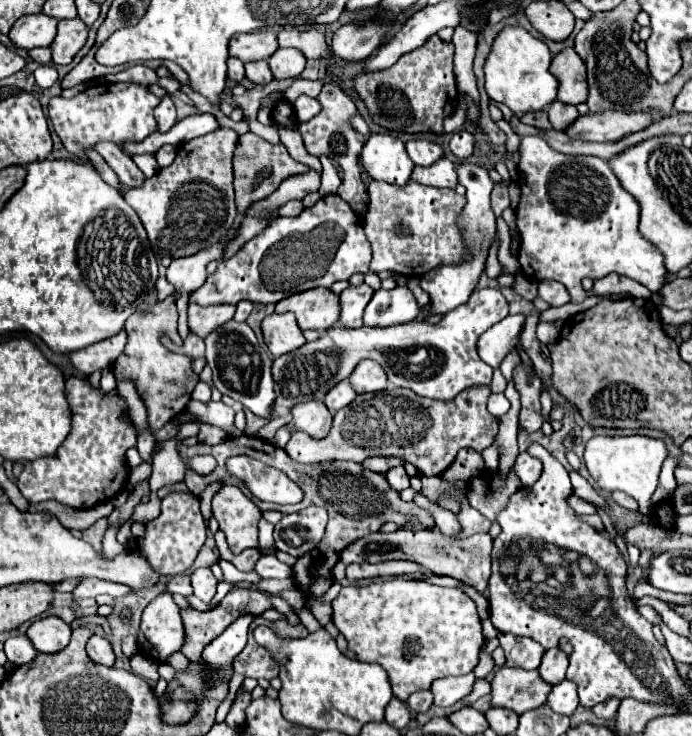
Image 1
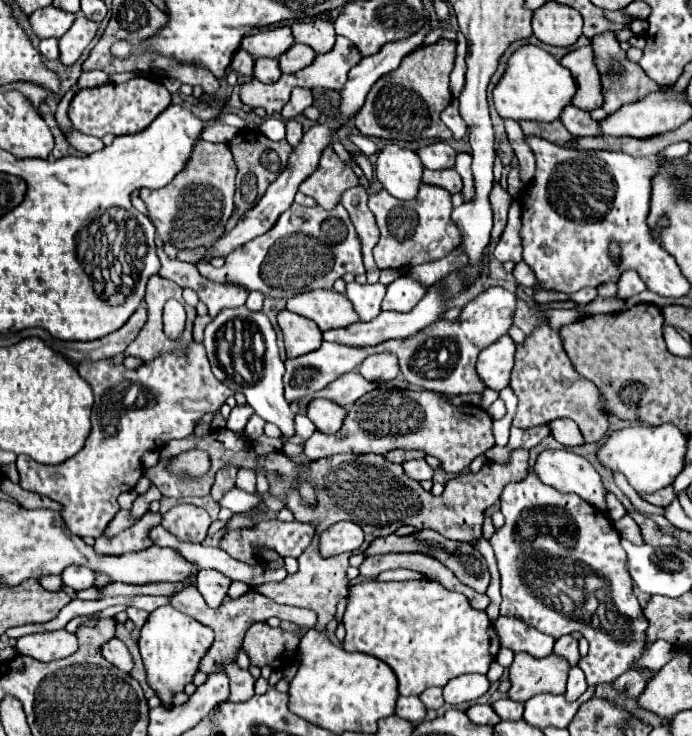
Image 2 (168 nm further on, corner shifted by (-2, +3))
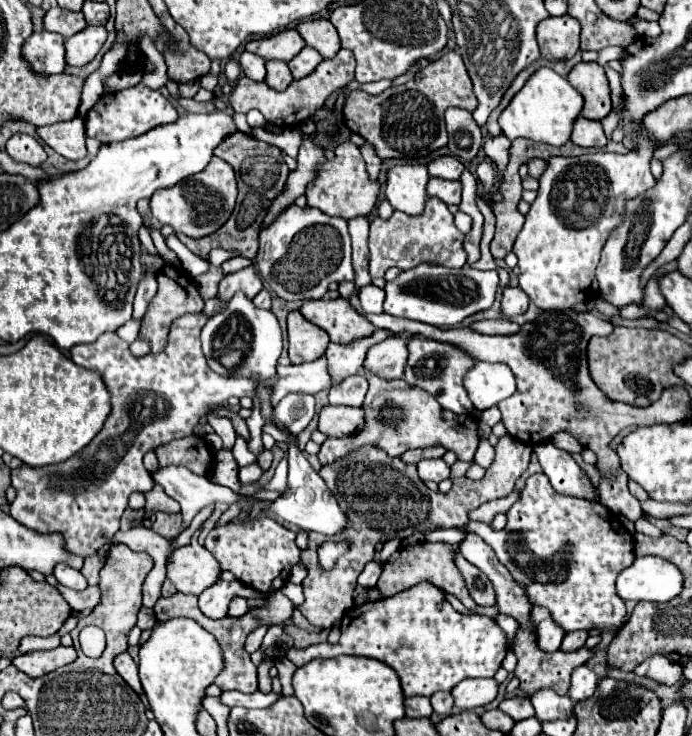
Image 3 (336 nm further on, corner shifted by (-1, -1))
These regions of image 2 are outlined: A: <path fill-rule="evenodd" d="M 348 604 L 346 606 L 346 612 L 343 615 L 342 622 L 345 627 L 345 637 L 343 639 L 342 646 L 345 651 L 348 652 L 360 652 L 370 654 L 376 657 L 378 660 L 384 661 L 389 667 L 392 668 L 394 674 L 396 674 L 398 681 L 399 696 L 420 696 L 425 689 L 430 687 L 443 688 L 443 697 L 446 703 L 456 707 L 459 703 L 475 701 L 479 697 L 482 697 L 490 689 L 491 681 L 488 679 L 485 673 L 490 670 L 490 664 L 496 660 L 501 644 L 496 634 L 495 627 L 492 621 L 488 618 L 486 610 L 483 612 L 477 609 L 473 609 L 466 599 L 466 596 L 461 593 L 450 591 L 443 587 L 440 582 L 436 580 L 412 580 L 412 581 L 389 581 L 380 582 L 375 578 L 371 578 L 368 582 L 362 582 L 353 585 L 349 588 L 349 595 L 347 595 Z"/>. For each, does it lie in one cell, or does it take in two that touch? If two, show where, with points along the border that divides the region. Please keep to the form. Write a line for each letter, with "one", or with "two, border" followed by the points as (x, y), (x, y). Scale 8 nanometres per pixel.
A: two, border (484, 674), (464, 673), (454, 676), (443, 688)

